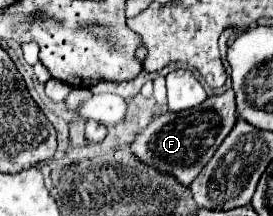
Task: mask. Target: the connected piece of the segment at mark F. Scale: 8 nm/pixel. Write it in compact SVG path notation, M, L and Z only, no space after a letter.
M225 91L223 95L209 97L205 103L185 109L181 113L165 111L157 115L131 143L131 151L135 157L157 169L163 175L171 175L179 185L191 185L191 181L201 173L201 169L209 163L213 153L219 149L219 145L225 141L225 137L231 133L231 129L237 123L235 113L235 97L233 91Z

